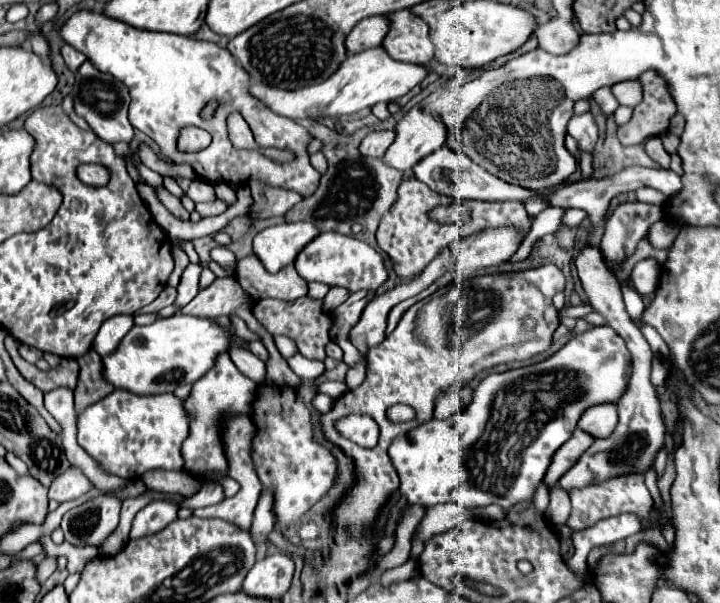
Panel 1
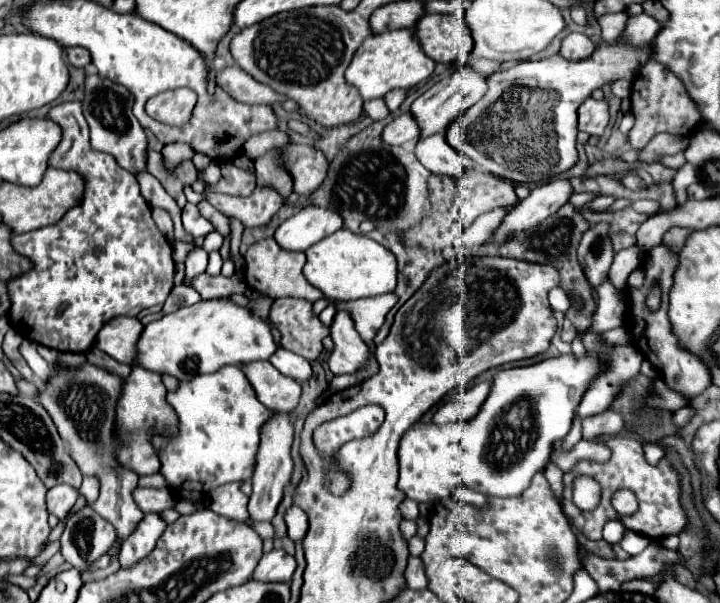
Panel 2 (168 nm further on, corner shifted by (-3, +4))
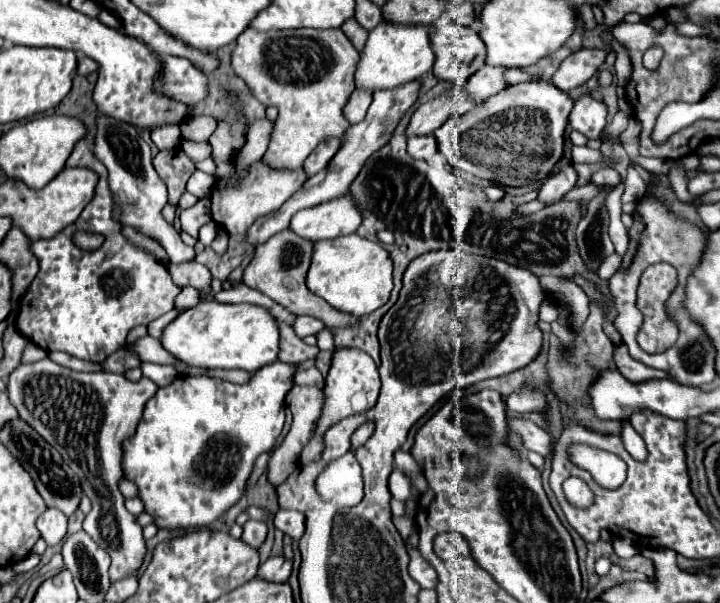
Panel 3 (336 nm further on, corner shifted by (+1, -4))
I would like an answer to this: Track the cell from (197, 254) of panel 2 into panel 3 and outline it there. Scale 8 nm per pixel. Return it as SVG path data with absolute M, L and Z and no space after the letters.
M98 113L92 153L108 169L108 183L110 183L110 189L114 193L116 209L118 209L118 205L124 205L124 209L118 211L118 219L124 225L138 227L142 233L158 239L162 243L162 247L166 249L166 253L170 257L170 263L188 263L188 261L192 261L194 259L194 249L184 245L178 231L162 219L160 211L168 203L166 185L162 183L162 179L154 171L150 147L144 143L144 139L138 135L138 131L126 121L120 121L120 119L110 117L106 113Z

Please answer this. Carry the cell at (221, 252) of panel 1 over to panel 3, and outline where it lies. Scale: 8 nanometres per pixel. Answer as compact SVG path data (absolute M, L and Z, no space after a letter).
M210 221L210 223L206 223L204 227L200 227L200 231L198 231L198 241L200 241L204 247L208 247L214 239L216 239L216 223Z

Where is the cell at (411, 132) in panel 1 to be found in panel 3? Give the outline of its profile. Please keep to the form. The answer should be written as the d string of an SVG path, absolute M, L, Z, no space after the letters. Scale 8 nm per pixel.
M484 65L480 71L476 71L468 83L464 85L466 95L472 99L472 103L484 103L488 97L496 95L506 87L506 81L502 77L502 67L490 67Z

